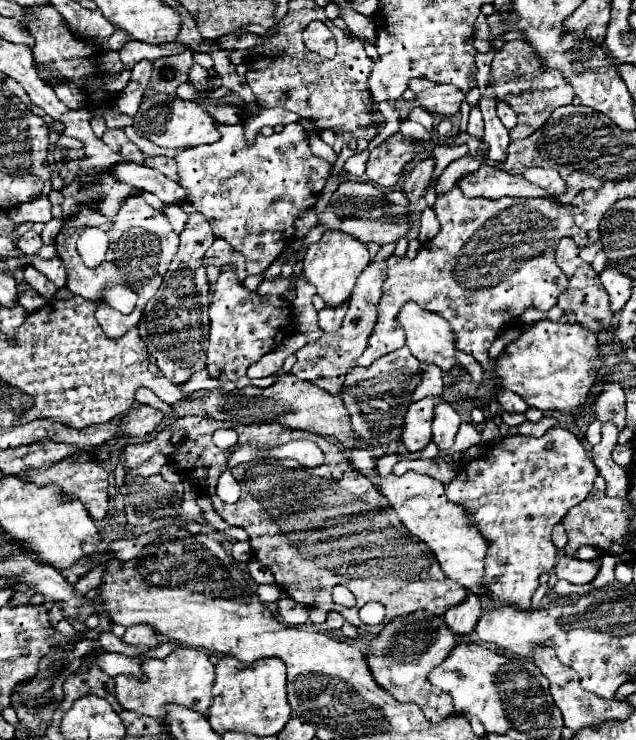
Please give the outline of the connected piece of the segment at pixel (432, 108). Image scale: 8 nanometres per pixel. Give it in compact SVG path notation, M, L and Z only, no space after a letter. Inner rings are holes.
M435 84L423 90L421 94L417 94L417 100L425 110L429 110L431 114L443 114L443 116L451 116L459 112L463 98L465 94L453 84Z

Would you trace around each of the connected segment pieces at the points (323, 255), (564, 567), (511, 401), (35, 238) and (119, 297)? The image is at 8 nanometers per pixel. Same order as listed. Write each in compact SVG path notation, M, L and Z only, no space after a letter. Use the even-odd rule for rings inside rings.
M325 232L319 242L307 246L303 258L303 276L309 284L317 288L317 296L321 296L327 306L337 308L349 300L355 280L359 278L359 274L365 270L367 264L369 264L369 252L365 244L341 232Z
M559 558L555 566L555 578L557 580L567 580L571 584L587 584L595 578L599 570L599 562L585 562L579 558Z
M499 392L497 400L499 400L499 404L503 406L503 410L507 410L507 412L525 414L525 410L529 408L529 406L525 404L525 400L523 400L521 396L515 396L513 392Z
M35 230L25 232L25 234L19 238L19 242L17 242L17 248L19 248L23 254L31 254L31 256L37 254L41 246L43 246L41 236L39 236Z
M109 284L105 290L103 290L103 298L109 302L111 307L122 307L123 314L130 314L137 301L135 292L125 286L125 284Z

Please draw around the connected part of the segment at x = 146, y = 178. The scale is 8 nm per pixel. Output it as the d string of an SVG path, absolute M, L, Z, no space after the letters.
M119 162L109 170L109 174L119 182L155 194L165 204L179 204L187 198L185 188L181 188L177 182L169 180L165 174L149 166L141 166L135 162Z

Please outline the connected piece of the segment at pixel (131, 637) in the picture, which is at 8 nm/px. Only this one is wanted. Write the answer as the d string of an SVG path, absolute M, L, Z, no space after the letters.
M137 624L137 626L127 628L127 632L123 636L123 642L131 644L131 646L147 646L149 650L153 650L153 648L159 646L159 636L153 628Z

